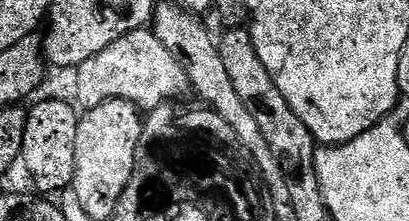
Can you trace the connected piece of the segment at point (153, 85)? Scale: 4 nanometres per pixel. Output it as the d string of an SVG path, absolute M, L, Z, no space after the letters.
M142 28L115 40L103 52L77 67L79 74L79 94L76 105L82 111L95 108L107 100L127 100L134 102L142 111L148 112L164 102L176 100L184 90L190 89L185 70L177 63L177 58L159 44L152 29Z

